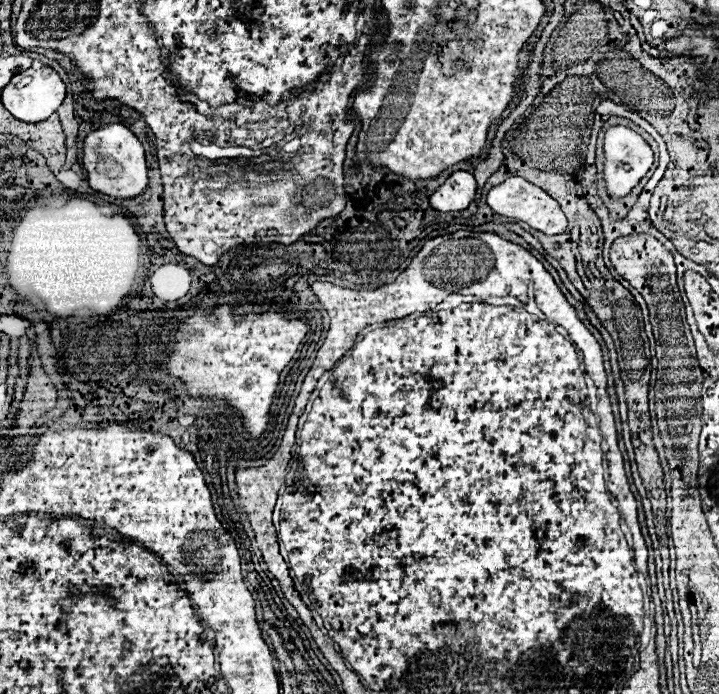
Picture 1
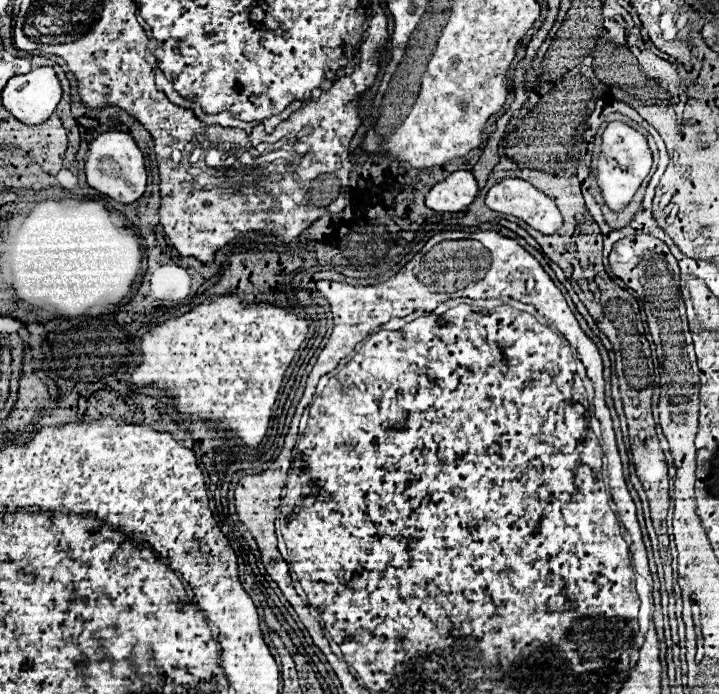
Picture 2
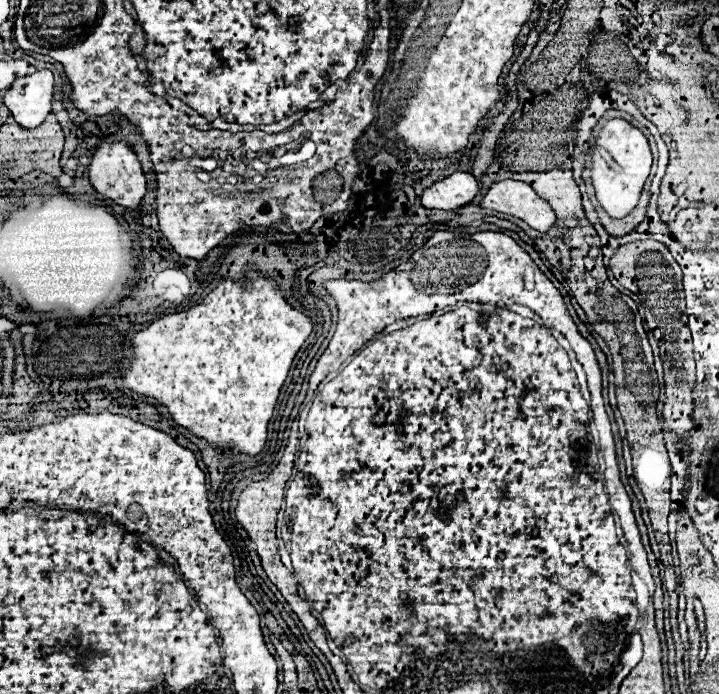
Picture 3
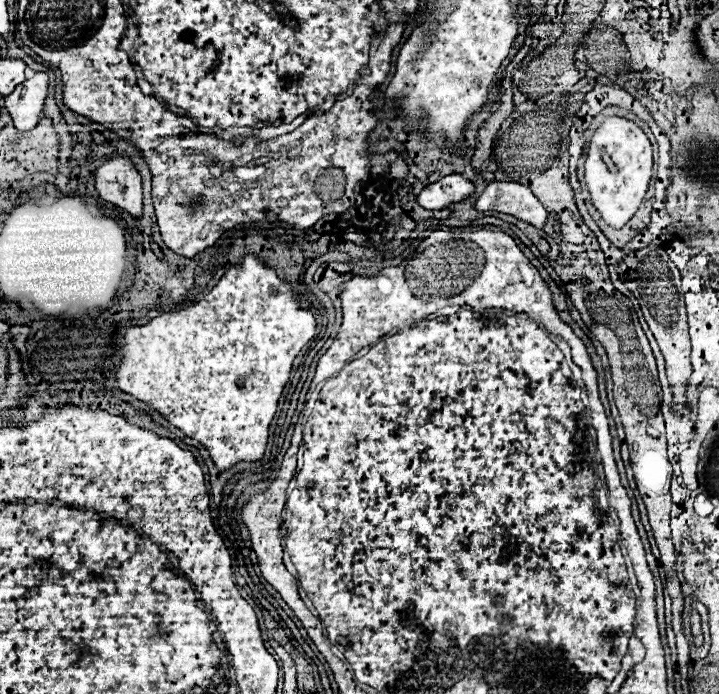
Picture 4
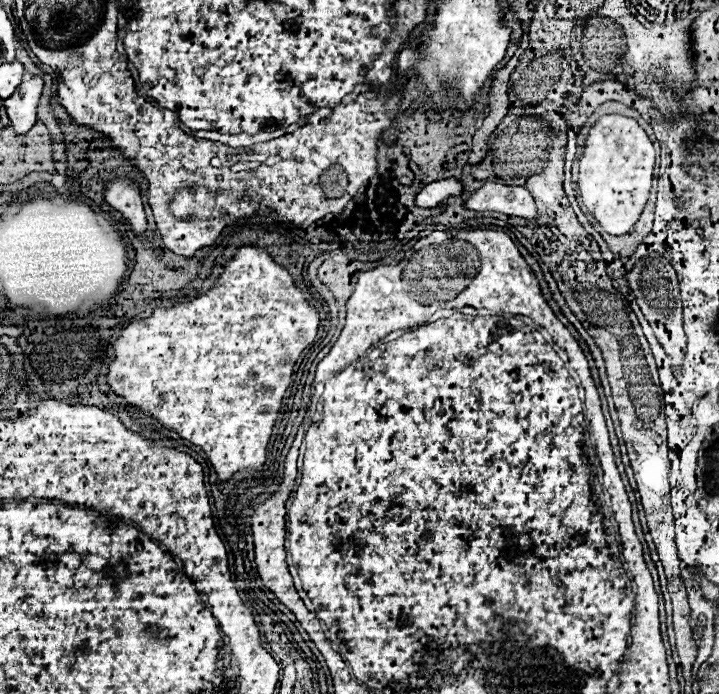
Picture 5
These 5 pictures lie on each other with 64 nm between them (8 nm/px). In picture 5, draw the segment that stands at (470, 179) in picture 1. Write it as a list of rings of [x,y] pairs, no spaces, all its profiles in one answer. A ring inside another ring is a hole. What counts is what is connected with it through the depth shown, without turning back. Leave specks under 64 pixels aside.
[[[446,178],[438,182],[426,184],[418,196],[416,196],[416,206],[420,208],[436,208],[450,196],[460,196],[464,192],[464,186],[458,178]]]

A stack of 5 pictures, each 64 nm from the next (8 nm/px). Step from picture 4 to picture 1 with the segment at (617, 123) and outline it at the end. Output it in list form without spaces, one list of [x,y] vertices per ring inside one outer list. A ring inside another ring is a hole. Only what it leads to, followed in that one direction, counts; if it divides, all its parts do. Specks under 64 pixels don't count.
[[[612,126],[606,130],[604,136],[604,180],[606,180],[606,188],[608,194],[612,198],[622,198],[626,196],[642,178],[644,174],[650,170],[652,162],[654,162],[654,152],[648,146],[648,142],[636,134],[634,130],[626,128],[626,126]]]

